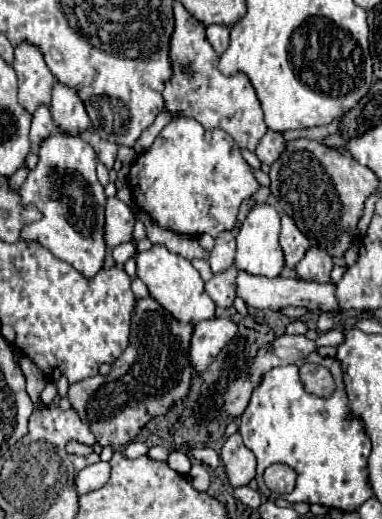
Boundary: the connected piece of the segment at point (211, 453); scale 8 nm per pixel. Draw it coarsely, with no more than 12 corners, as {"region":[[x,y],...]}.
{"region":[[194,448],[196,460],[217,468],[219,454],[212,448]]}

